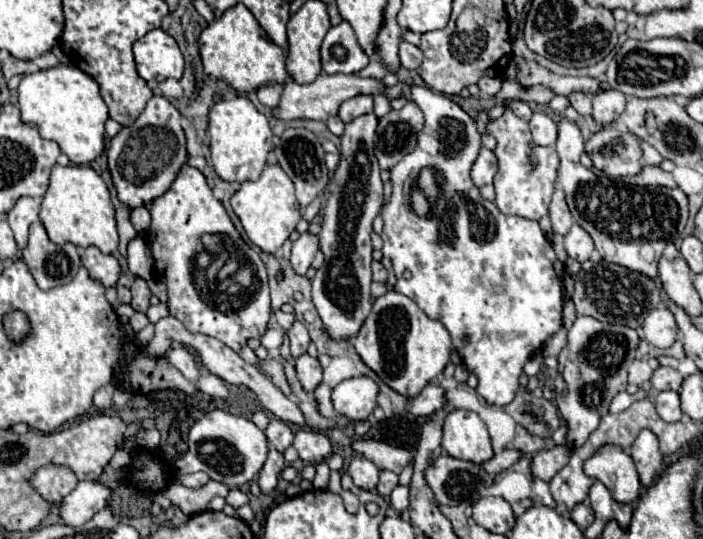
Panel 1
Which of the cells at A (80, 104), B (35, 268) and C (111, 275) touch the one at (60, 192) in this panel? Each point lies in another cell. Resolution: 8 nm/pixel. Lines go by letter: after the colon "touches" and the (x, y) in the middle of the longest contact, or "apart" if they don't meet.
A: touches (80, 164)
B: touches (52, 241)
C: touches (98, 249)

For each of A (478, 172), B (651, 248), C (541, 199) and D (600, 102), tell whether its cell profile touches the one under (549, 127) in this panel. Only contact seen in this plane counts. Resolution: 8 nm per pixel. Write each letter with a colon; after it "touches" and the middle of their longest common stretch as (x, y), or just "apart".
A: apart
B: touches (557, 133)
C: touches (534, 141)
D: apart

